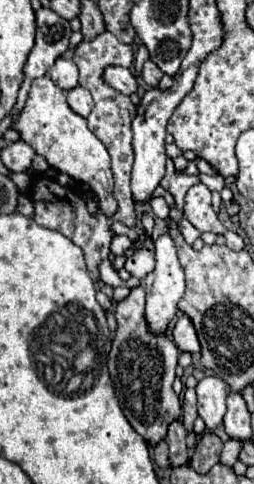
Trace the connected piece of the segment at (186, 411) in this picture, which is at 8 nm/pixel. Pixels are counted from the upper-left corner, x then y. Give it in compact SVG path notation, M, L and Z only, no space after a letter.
M185 390L183 394L183 416L181 416L181 422L185 424L187 430L193 430L193 422L197 418L197 396L195 396L195 390Z

